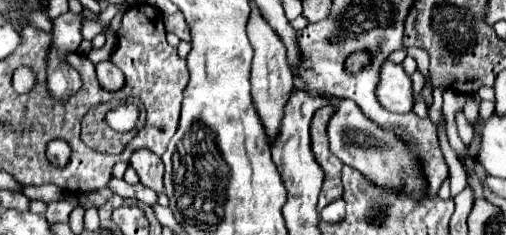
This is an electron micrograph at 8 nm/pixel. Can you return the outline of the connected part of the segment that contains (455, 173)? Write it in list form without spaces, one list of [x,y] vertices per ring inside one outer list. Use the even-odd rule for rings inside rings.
[[[442,114],[440,118],[440,124],[438,124],[438,140],[440,140],[440,150],[444,154],[444,160],[450,168],[450,190],[452,190],[452,198],[456,194],[460,194],[464,188],[466,188],[466,172],[456,156],[456,152],[452,150],[450,142],[448,142],[448,136],[446,136],[446,118]]]

